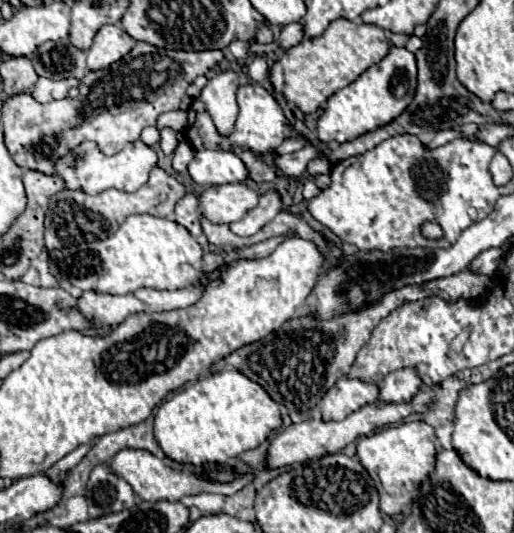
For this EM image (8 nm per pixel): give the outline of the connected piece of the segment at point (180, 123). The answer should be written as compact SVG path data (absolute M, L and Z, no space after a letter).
M174 110L174 112L166 112L158 118L156 126L158 128L164 128L164 126L170 126L174 130L184 130L186 128L186 118L188 118L188 112L186 110Z

